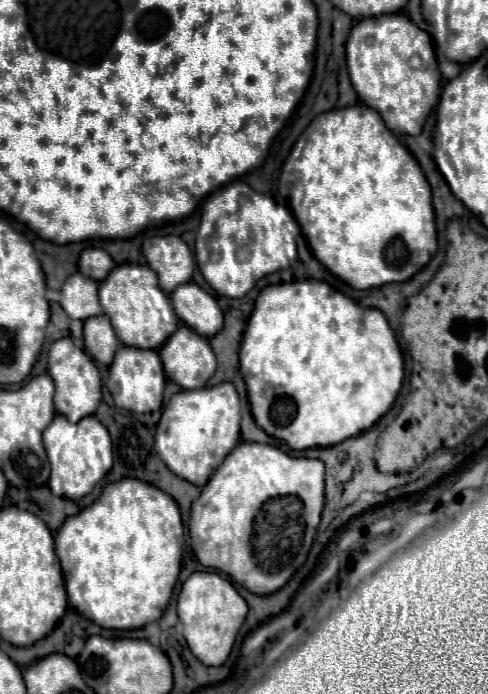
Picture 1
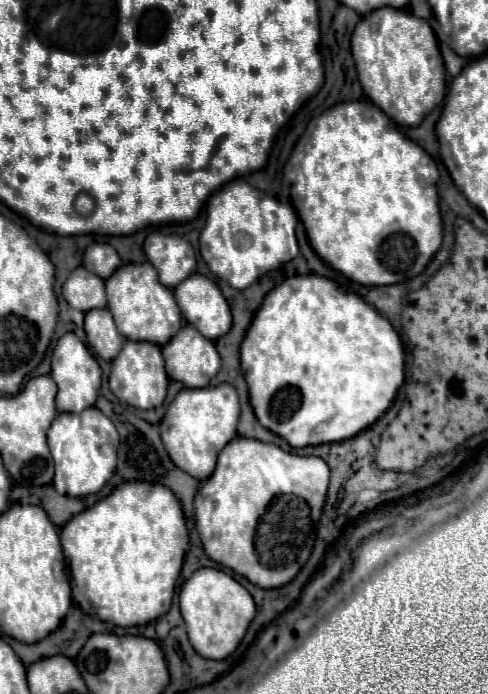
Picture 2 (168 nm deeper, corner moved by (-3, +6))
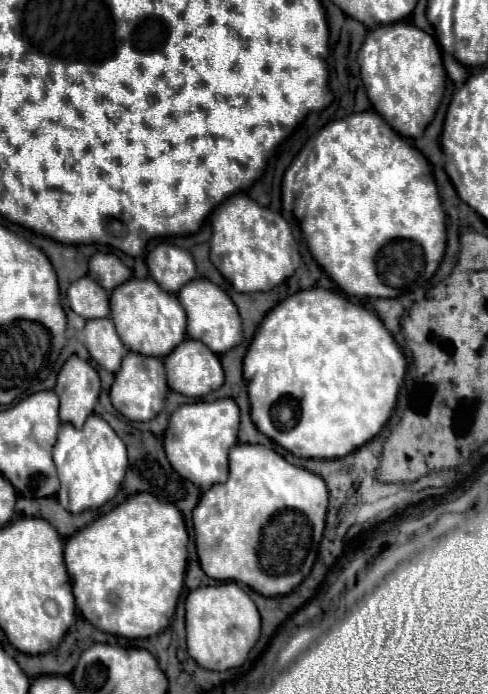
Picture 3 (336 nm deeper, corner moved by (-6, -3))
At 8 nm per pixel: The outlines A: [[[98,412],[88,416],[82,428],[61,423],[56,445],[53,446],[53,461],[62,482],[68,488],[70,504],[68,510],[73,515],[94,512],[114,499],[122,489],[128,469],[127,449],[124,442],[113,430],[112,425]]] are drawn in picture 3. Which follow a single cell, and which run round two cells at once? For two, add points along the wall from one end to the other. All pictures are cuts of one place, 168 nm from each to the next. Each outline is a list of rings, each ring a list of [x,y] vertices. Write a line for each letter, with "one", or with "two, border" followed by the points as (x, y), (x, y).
A: one

